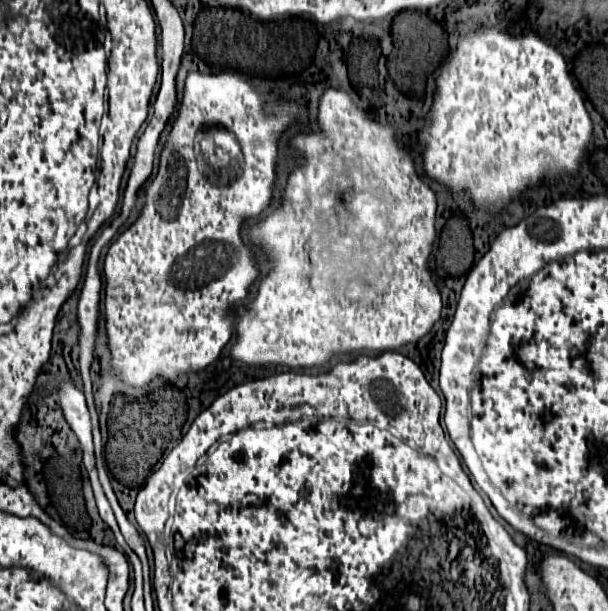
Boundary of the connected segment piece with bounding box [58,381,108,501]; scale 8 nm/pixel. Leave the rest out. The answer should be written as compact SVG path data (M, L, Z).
M60 381L60 407L64 411L64 417L72 431L76 433L80 447L82 447L82 461L84 467L88 469L92 489L96 495L96 501L108 501L100 483L98 483L98 471L96 471L96 461L94 461L94 445L92 445L92 423L90 423L90 411L84 399L84 393L80 393L72 383Z

